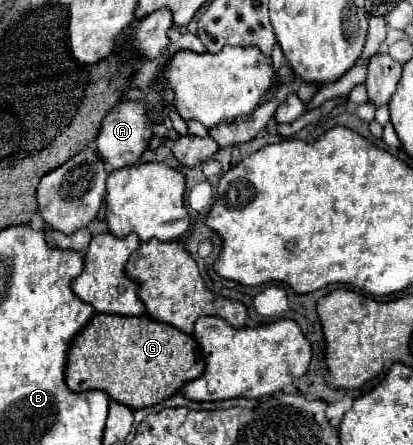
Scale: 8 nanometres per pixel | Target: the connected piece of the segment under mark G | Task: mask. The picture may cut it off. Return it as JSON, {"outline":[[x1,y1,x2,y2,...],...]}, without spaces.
{"outline":[[96,314,84,330,74,338,68,350,66,384,74,392,104,390,112,400,138,410,160,404,174,396,186,382,192,382,204,374,204,354,190,334,178,328,158,322,152,316,118,316,118,314]]}

